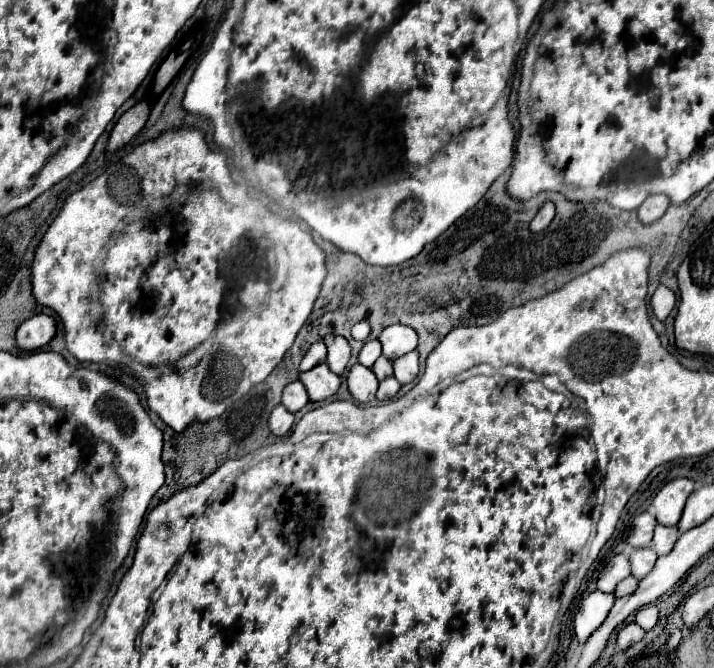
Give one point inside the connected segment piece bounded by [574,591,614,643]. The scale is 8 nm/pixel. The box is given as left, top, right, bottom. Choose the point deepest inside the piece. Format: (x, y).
(595, 607)

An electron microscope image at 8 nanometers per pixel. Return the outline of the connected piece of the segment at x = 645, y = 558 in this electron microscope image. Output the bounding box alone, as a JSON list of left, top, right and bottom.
[630,547,658,579]

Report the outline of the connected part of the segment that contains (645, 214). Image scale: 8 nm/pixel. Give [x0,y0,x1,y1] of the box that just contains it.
[638,195,670,225]

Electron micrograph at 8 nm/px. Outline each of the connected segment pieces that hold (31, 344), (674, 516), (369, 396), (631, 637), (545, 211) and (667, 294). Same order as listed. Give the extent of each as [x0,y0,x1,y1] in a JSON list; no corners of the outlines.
[[16,315,56,351],[652,479,694,525],[348,363,378,403],[618,623,646,649],[530,203,554,233],[650,285,676,321]]

